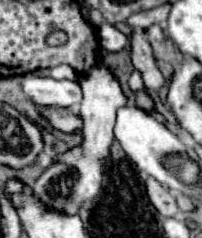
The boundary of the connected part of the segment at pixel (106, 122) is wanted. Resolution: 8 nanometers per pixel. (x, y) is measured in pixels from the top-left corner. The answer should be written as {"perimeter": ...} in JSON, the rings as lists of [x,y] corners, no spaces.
{"perimeter":[[[105,64],[95,66],[95,70],[87,78],[79,78],[83,88],[83,102],[79,116],[83,120],[83,134],[81,144],[75,148],[69,148],[63,152],[57,160],[53,160],[51,166],[45,168],[45,172],[35,180],[31,186],[31,192],[51,210],[65,212],[65,214],[77,214],[79,208],[95,198],[101,192],[103,182],[103,168],[109,158],[109,148],[115,140],[113,126],[115,126],[115,112],[119,106],[125,106],[125,94],[121,92],[119,82],[113,78],[109,68]]]}

